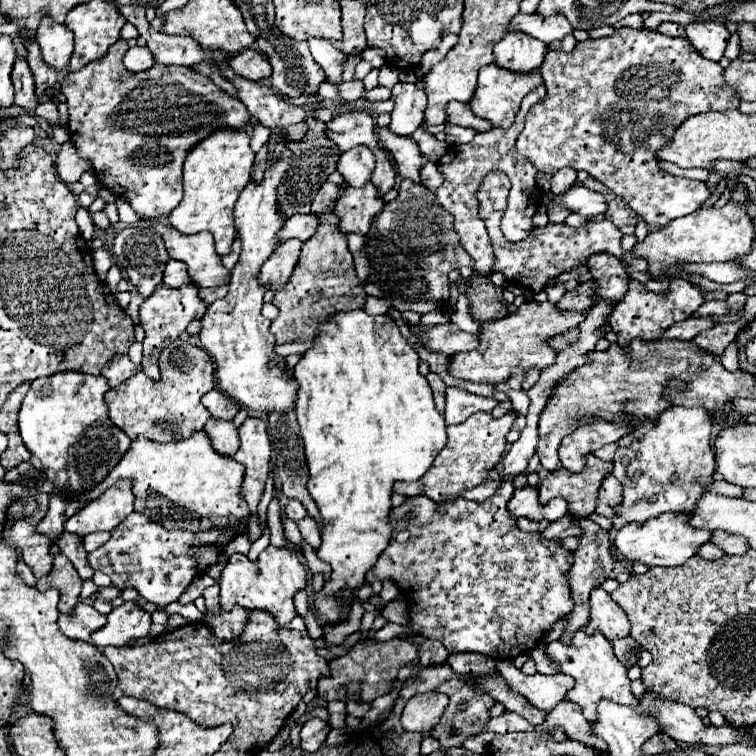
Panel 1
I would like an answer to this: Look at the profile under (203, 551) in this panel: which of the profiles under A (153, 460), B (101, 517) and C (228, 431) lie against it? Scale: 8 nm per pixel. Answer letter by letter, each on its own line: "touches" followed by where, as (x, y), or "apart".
A: touches (181, 529)
B: touches (122, 520)
C: apart

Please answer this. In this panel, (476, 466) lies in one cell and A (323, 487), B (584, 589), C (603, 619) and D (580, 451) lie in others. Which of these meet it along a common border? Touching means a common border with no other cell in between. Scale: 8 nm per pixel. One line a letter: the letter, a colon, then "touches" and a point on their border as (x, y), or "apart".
A: touches (430, 466)
B: apart
C: apart
D: apart

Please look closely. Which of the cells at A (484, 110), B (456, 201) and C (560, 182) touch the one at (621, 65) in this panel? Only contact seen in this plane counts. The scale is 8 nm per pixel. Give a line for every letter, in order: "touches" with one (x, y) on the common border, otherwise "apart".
A: touches (541, 76)
B: touches (523, 127)
C: touches (564, 168)

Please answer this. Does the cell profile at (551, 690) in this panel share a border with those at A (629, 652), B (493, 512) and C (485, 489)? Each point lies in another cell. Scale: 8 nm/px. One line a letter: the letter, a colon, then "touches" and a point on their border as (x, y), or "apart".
A: apart
B: touches (504, 658)
C: apart

